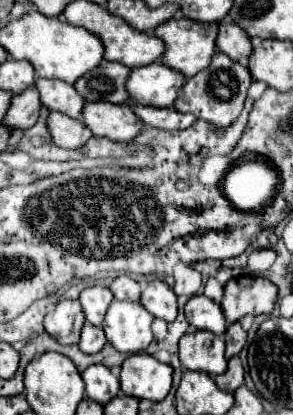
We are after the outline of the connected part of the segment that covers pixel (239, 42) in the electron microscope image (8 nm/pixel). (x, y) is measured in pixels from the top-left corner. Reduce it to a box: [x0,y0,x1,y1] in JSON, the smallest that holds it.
[216,16,252,60]

